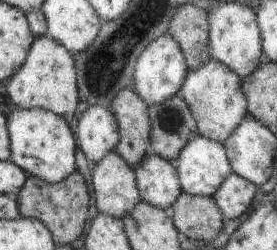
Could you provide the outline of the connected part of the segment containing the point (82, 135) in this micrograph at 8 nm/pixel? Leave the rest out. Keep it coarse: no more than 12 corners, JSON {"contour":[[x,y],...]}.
{"contour":[[89,107],[75,138],[99,163],[119,145],[118,123],[104,107]]}

